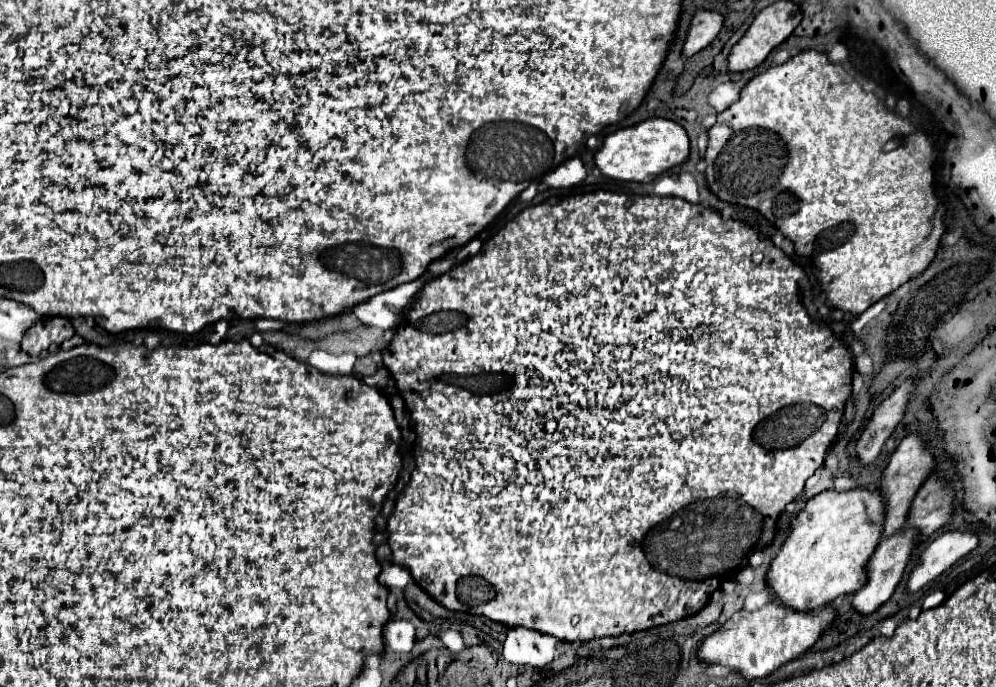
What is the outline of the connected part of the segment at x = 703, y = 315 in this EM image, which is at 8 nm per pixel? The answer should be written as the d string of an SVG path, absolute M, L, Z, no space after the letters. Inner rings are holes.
M550 191L546 195L546 199L520 211L498 233L484 239L480 251L474 257L466 259L462 265L452 267L448 273L432 279L422 289L420 299L404 315L404 321L400 323L396 337L392 339L390 347L382 353L382 357L384 357L384 365L392 373L392 379L396 381L398 391L402 393L402 397L410 409L412 421L416 421L416 433L418 433L416 451L420 451L420 455L416 455L416 469L412 473L412 479L410 479L406 491L402 495L398 495L398 499L396 499L396 515L392 515L388 519L388 531L390 531L388 543L392 547L392 561L398 565L404 565L412 573L414 581L424 591L428 591L428 595L432 599L436 599L440 605L444 605L446 609L452 609L452 611L460 611L458 583L462 579L468 579L468 577L486 579L486 583L490 583L490 599L486 599L486 603L478 603L478 607L474 607L474 615L484 615L506 627L528 627L534 631L542 631L546 635L554 635L556 639L560 639L560 641L566 639L570 643L572 641L588 643L598 637L618 637L622 633L644 631L644 629L656 627L656 617L658 617L658 625L660 623L666 625L666 623L674 623L684 617L696 615L710 601L708 585L704 585L702 581L686 581L680 577L672 577L668 573L654 569L650 565L646 553L636 551L636 547L640 547L644 543L644 539L652 527L666 521L682 507L696 503L698 499L724 497L728 491L736 493L738 499L744 499L750 507L758 509L764 515L764 519L774 519L774 523L776 523L778 517L782 515L784 507L790 501L794 501L796 495L800 495L804 491L804 483L816 473L818 467L824 465L824 457L826 457L830 445L834 443L834 439L838 437L846 401L852 397L852 375L854 375L854 355L850 351L848 331L838 333L832 329L830 321L822 319L822 315L818 313L818 309L814 305L814 287L812 287L810 279L806 277L804 269L800 265L796 265L770 239L762 239L758 229L752 229L746 223L736 221L736 219L724 221L718 211L702 207L700 203L688 203L680 197L624 195L624 193L614 193L614 191L594 191L594 193L576 193L576 191L552 193Z

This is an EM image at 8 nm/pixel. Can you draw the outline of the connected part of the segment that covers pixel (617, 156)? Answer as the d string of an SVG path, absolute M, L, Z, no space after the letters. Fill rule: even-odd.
M646 119L634 127L618 129L604 139L602 149L596 151L594 161L596 167L612 179L620 181L638 181L638 183L652 183L664 171L686 163L690 157L690 139L684 127L670 119Z

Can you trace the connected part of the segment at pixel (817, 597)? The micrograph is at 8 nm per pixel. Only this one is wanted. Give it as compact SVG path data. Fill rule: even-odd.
M828 489L806 503L802 513L792 519L792 533L782 551L774 557L768 583L776 597L796 609L814 611L840 595L850 595L862 587L862 567L870 551L882 541L882 495L876 489Z

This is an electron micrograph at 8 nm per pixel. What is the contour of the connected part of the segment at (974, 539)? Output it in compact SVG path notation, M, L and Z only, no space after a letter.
M946 531L936 537L920 555L920 561L910 573L908 591L914 593L938 575L942 575L948 567L952 567L958 559L968 555L978 547L980 539L970 531Z

